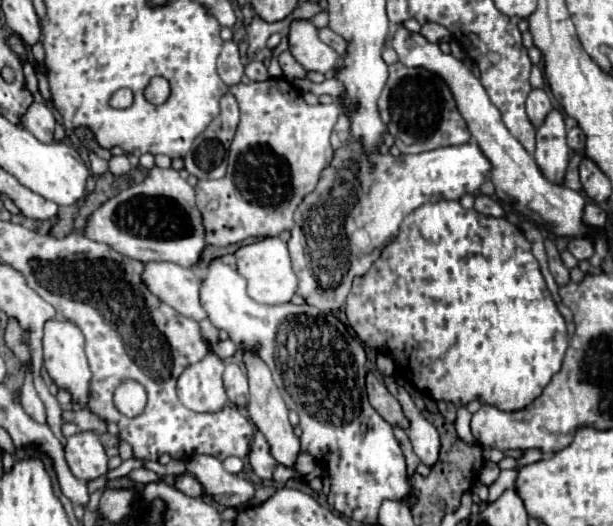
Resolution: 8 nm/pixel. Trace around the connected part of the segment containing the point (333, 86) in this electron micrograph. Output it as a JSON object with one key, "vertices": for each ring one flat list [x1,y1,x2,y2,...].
{"vertices":[[331,78,331,80,325,80,325,82,317,84,315,92,319,92,319,94,331,94,333,98,341,98,345,94,345,88,343,88,343,84,337,78]]}

